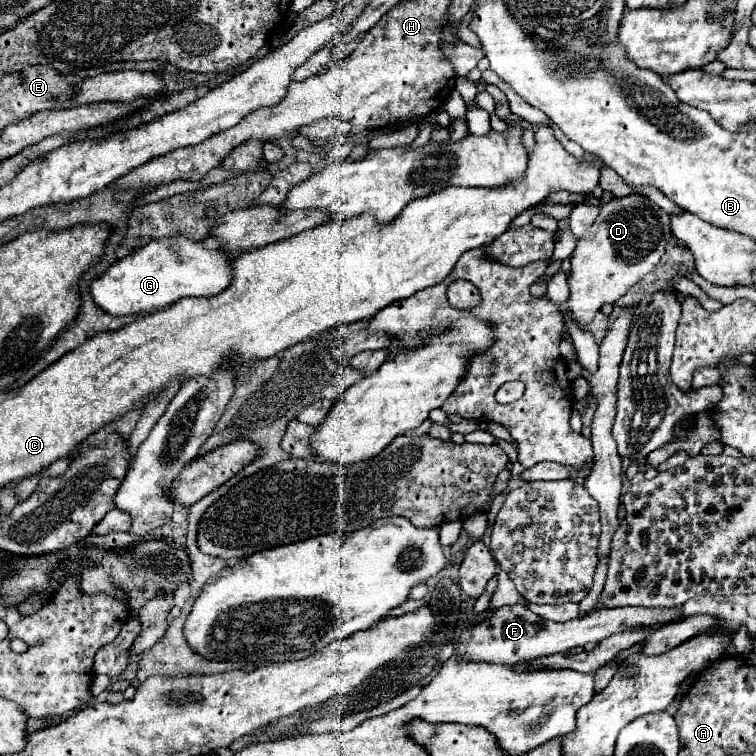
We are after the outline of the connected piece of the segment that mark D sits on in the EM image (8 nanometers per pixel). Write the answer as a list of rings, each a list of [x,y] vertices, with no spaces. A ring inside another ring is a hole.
[[[629,195],[605,203],[585,239],[577,241],[571,253],[569,299],[563,303],[563,313],[569,313],[581,327],[589,325],[603,305],[623,297],[661,261],[669,237],[669,215],[647,197]]]

